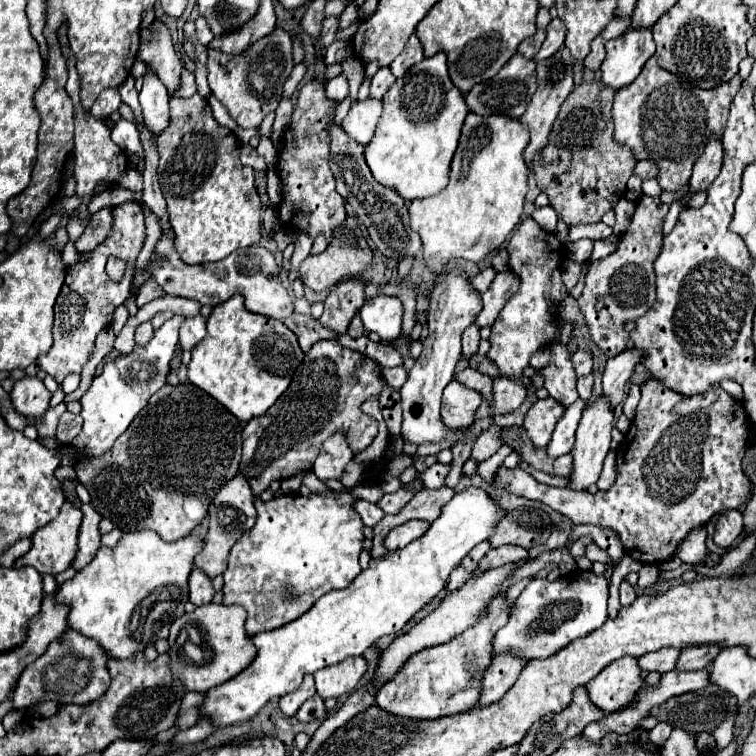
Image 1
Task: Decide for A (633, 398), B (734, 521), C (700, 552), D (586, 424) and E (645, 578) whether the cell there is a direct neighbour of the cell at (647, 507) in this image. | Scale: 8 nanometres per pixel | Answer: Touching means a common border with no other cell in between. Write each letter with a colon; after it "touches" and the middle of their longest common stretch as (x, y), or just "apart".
A: touches (638, 402)
B: touches (731, 508)
C: touches (686, 536)
D: touches (576, 489)
E: touches (651, 563)

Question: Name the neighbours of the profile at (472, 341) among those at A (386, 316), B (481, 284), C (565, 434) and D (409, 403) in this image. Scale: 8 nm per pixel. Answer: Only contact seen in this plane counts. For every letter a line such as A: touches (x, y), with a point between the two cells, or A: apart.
A: apart
B: apart
C: apart
D: touches (461, 347)

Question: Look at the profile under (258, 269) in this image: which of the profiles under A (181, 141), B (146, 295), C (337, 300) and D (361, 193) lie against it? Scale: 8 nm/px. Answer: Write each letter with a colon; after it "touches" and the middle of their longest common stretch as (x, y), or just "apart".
A: touches (205, 262)
B: touches (159, 285)
C: apart
D: apart

